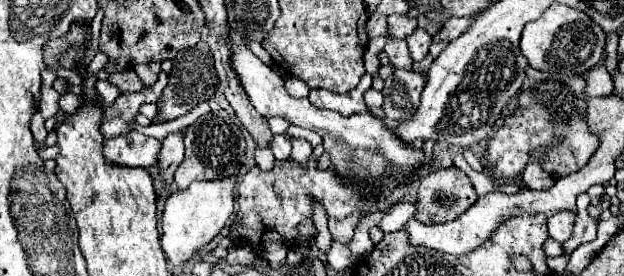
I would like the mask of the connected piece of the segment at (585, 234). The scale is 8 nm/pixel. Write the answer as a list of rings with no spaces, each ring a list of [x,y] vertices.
[[[580,194],[576,204],[578,204],[578,216],[576,216],[574,234],[572,234],[572,238],[562,246],[566,256],[570,256],[580,244],[592,242],[592,240],[596,238],[596,220],[588,214],[588,204],[590,204],[588,194]]]

